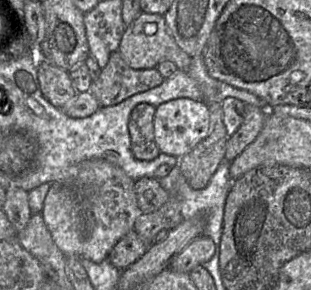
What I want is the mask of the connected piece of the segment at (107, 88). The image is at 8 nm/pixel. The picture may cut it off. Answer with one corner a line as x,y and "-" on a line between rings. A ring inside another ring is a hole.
114,51
105,67
101,68
99,77
92,81
89,91
97,99
100,106
112,106
137,93
157,87
163,81
164,78
157,68
133,69
125,63
118,51

